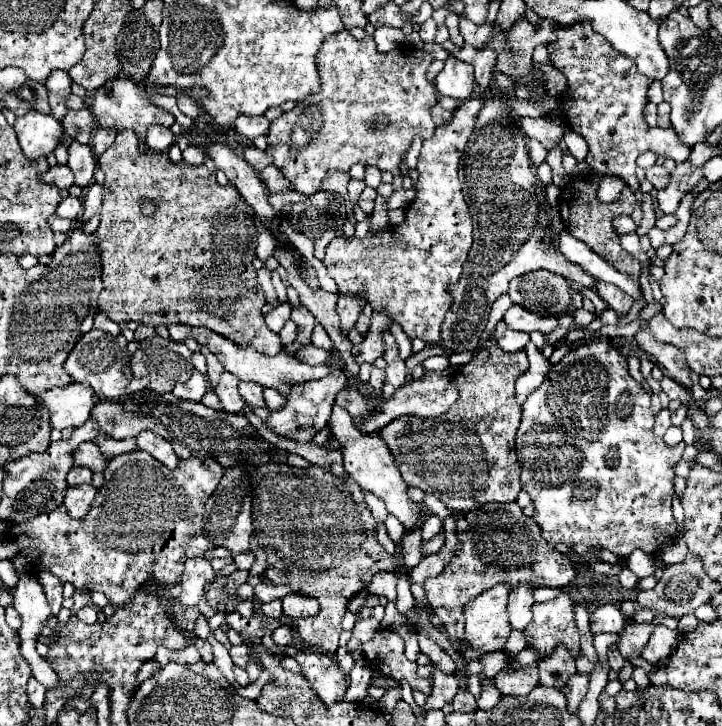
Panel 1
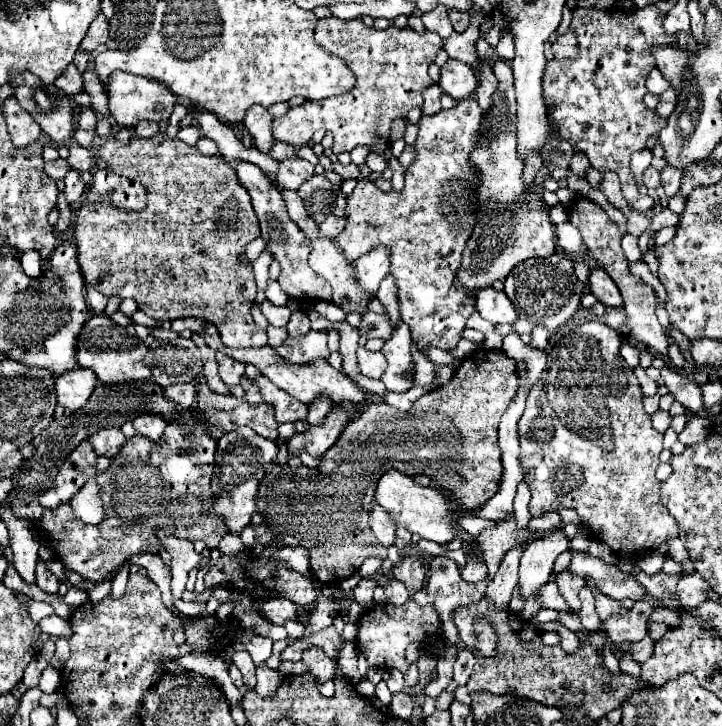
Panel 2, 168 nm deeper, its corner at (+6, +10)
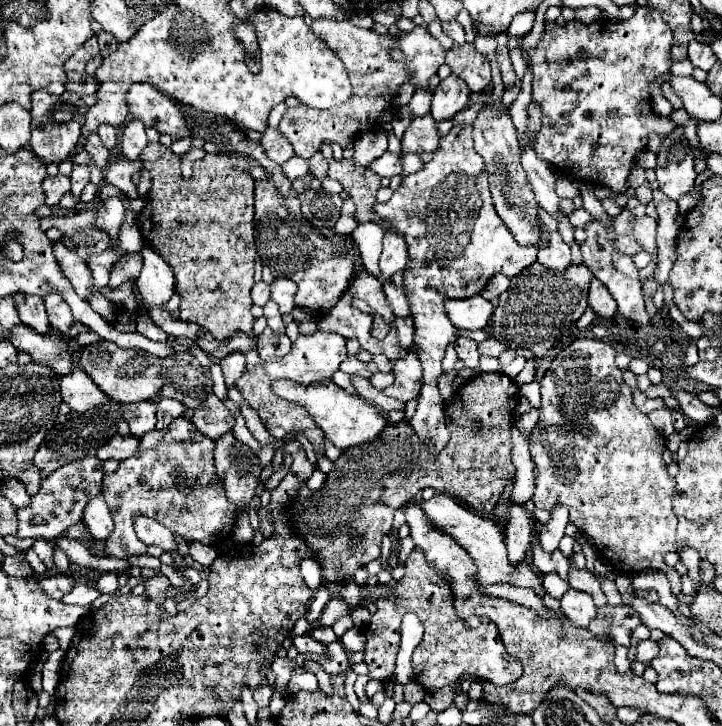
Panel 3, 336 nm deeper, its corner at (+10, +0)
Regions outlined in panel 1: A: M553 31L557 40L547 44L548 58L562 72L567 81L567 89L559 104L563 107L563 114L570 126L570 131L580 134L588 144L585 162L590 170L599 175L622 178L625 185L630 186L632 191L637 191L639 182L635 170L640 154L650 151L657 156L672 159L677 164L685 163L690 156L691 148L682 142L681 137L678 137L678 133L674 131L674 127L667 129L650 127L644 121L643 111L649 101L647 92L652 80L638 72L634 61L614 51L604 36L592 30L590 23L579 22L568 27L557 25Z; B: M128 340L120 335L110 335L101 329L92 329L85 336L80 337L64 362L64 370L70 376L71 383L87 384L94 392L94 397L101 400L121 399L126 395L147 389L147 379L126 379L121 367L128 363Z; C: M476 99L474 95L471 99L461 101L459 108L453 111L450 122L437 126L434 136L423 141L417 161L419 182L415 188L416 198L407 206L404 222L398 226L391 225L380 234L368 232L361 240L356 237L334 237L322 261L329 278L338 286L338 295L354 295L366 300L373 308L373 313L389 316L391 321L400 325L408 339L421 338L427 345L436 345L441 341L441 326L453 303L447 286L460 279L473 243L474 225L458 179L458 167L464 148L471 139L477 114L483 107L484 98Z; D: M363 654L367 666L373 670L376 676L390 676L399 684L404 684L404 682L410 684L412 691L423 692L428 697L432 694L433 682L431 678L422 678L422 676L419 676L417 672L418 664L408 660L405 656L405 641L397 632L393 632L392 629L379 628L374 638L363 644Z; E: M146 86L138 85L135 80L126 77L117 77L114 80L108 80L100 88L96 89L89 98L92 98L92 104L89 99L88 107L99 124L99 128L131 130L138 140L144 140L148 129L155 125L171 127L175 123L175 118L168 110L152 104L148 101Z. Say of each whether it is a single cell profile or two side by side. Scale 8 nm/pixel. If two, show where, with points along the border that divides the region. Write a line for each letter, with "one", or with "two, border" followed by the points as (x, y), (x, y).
A: one
B: one
C: one
D: one
E: one

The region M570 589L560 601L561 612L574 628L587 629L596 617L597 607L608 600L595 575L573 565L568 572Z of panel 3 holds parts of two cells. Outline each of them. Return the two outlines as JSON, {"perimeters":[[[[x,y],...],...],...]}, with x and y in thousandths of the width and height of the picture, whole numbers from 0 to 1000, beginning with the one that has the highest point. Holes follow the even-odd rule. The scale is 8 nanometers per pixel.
{"perimeters":[[[[791,778],[787,795],[789,809],[792,809],[794,813],[812,815],[816,821],[820,821],[824,835],[839,835],[839,832],[842,832],[839,818],[837,818],[834,813],[832,804],[827,799],[827,795],[820,792],[814,784],[801,784],[801,781]]],[[[792,809],[781,818],[776,835],[781,851],[795,865],[813,866],[825,850],[827,835],[823,833],[820,821],[794,813]]]]}

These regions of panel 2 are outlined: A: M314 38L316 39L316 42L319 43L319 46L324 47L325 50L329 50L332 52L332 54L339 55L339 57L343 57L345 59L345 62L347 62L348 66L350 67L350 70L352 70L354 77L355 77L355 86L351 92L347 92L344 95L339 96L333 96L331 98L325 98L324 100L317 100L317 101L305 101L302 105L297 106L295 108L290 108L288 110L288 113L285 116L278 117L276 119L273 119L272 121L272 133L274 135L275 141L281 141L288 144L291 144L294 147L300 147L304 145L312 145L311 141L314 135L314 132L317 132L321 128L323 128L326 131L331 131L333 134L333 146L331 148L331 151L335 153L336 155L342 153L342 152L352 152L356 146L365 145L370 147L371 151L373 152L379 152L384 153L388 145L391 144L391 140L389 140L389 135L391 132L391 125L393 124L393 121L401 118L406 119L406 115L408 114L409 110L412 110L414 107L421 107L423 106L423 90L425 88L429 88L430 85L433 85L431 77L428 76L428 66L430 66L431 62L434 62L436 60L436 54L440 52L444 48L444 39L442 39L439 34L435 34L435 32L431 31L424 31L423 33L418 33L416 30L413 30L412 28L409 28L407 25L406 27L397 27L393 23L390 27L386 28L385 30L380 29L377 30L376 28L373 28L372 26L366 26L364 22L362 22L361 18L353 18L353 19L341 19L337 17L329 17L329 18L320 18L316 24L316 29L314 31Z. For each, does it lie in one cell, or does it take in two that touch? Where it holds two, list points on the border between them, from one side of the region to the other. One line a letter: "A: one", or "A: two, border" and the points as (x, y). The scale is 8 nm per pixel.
A: one

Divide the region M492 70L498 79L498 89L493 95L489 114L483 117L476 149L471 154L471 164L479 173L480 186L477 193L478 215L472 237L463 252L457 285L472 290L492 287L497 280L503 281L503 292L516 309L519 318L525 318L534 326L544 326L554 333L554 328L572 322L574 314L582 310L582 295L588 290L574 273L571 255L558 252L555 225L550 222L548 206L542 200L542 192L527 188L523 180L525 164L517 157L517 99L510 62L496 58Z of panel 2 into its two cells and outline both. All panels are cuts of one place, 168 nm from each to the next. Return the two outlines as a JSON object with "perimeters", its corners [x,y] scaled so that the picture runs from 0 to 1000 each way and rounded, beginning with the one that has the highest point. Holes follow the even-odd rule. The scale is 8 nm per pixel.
{"perimeters":[[[[687,80],[681,96],[690,109],[690,123],[683,131],[677,157],[669,161],[659,205],[652,212],[652,226],[663,238],[665,256],[661,266],[662,296],[654,326],[641,347],[633,393],[654,399],[681,395],[688,386],[698,387],[704,376],[724,358],[758,354],[773,347],[769,329],[769,310],[762,306],[759,284],[751,275],[751,264],[742,259],[730,259],[724,248],[727,226],[716,216],[716,136],[706,85]]],[[[771,347],[758,354],[731,355],[730,358],[719,361],[719,364],[704,376],[704,380],[701,380],[697,387],[697,402],[704,408],[706,416],[709,416],[719,438],[727,438],[734,446],[740,446],[740,449],[753,449],[756,455],[767,459],[767,452],[781,449],[784,444],[792,444],[795,433],[798,433],[801,427],[806,427],[803,416],[806,406],[814,397],[798,383],[795,375],[794,357],[791,351],[785,348]]]]}

